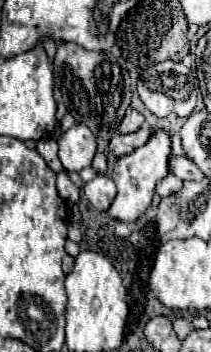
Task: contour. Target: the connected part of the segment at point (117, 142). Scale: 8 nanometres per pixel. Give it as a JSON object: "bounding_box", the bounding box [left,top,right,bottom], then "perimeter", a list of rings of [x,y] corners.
{"bounding_box":[109,125,151,157],"perimeter":[[[143,125],[141,129],[137,129],[135,133],[129,133],[129,135],[113,135],[111,141],[109,141],[109,151],[111,151],[115,157],[129,155],[129,153],[135,151],[139,145],[143,145],[149,135],[151,135],[151,127],[147,127],[147,125]]]}

